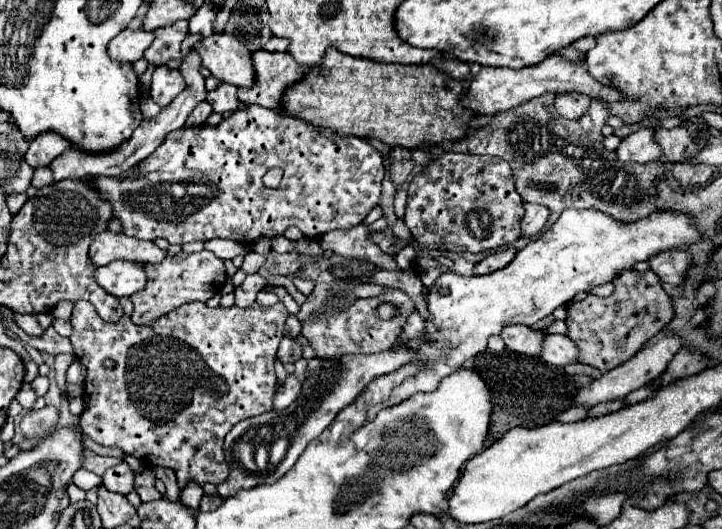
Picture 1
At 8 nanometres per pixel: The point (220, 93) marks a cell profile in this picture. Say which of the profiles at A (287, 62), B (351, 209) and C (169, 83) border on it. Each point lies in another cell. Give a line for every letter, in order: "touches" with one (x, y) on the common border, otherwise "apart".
A: touches (237, 94)
B: touches (232, 112)
C: apart

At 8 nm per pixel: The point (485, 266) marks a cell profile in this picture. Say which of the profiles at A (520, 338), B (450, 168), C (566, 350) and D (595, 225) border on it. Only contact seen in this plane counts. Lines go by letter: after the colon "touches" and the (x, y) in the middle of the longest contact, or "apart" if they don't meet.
A: apart
B: touches (499, 248)
C: apart
D: touches (498, 268)

